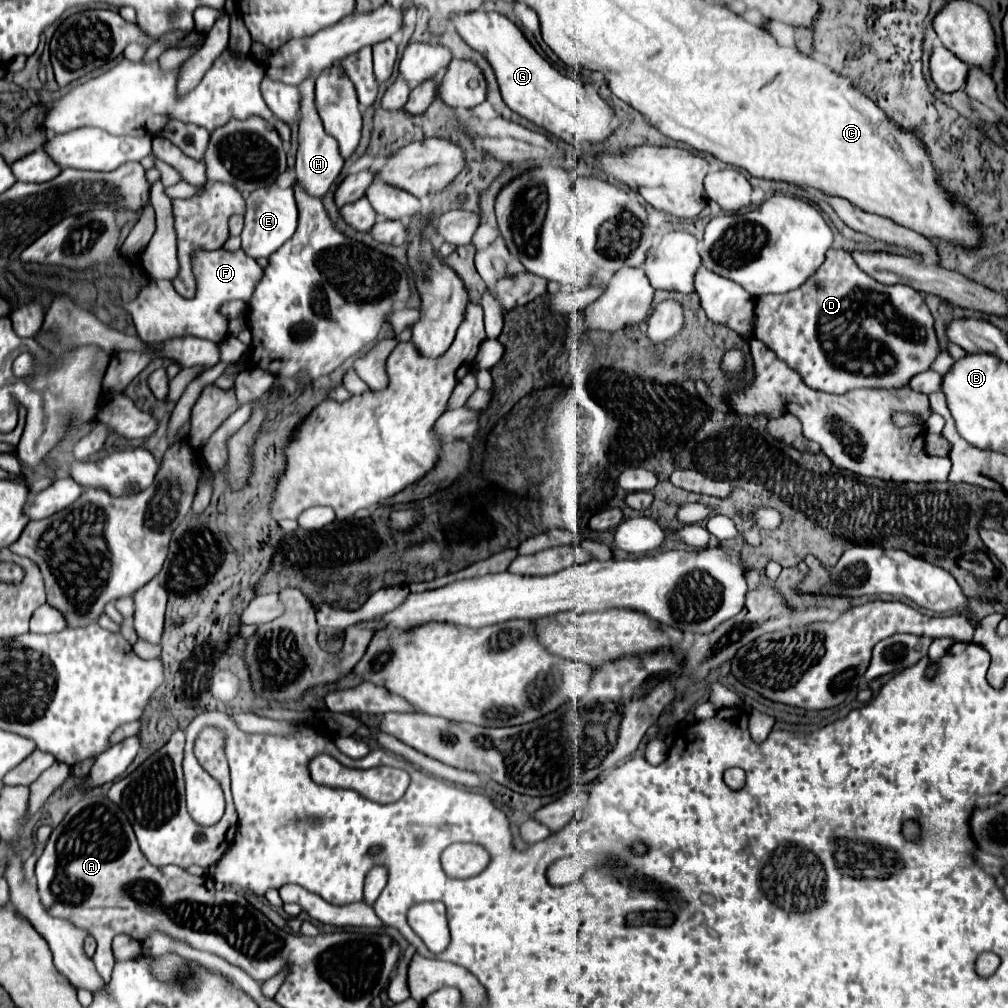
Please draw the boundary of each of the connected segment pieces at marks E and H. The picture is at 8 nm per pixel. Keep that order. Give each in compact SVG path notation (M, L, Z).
M278 185L256 189L246 199L242 249L246 251L246 255L254 259L270 257L294 235L296 227L298 227L298 207L296 207L296 197L292 189L280 189Z
M308 79L304 87L298 87L302 95L302 107L300 107L300 131L298 131L298 153L296 153L296 185L300 185L308 195L316 199L324 199L324 195L330 191L334 181L344 169L344 159L340 159L338 143L330 135L326 135L320 117L314 107L314 79Z

